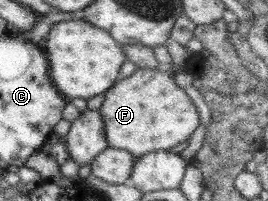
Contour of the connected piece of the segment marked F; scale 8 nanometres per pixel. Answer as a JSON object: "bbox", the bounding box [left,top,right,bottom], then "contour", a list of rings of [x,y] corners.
{"bbox":[98,68,200,157],"contour":[[[138,68],[130,77],[118,80],[109,87],[103,96],[105,100],[98,110],[104,122],[108,145],[129,151],[135,157],[151,151],[169,150],[172,146],[185,143],[200,125],[196,106],[186,92],[175,83],[174,77],[165,71],[165,68]]]}

